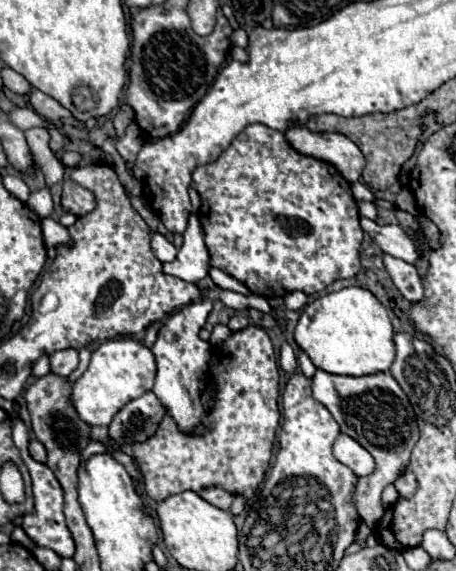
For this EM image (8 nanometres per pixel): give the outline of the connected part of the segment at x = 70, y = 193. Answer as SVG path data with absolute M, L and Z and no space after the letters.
M66 181L62 189L62 209L64 213L72 213L76 217L88 215L96 209L96 197L90 189L84 189L78 183Z

